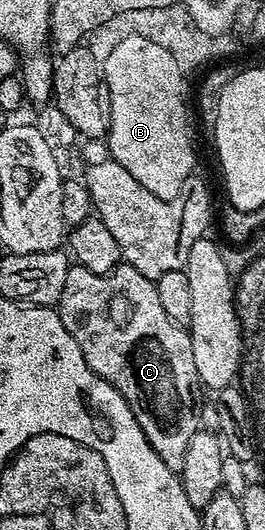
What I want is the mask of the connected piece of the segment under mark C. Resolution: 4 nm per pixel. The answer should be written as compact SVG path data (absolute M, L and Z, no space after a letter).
M127 263L117 265L110 273L86 271L86 267L73 264L66 275L66 285L62 287L62 295L58 302L58 312L62 319L62 327L66 327L66 331L70 331L74 343L78 343L78 347L82 351L88 366L102 379L106 379L106 383L113 385L122 395L122 399L126 399L130 411L134 411L134 419L138 419L138 427L142 427L150 447L154 447L154 451L162 459L162 463L166 463L166 467L170 467L173 471L179 471L182 467L182 462L186 459L186 447L190 447L190 439L194 439L194 435L198 432L198 400L196 401L195 395L192 394L192 388L197 388L198 378L196 376L196 368L194 367L192 334L185 326L174 323L170 319L170 315L166 315L166 310L162 308L162 302L158 300L155 280L142 275L134 266Z

